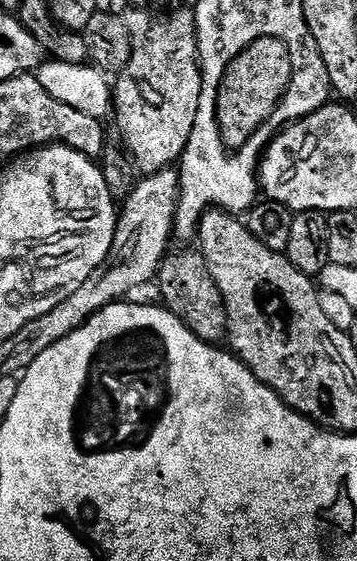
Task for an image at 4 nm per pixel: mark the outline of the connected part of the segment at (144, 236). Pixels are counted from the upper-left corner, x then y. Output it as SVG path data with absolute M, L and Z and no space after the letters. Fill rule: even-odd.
M173 166L162 168L157 173L142 175L133 184L129 196L120 205L113 248L109 252L109 257L105 260L104 265L97 268L95 274L91 274L91 278L87 278L87 282L83 282L83 286L79 286L79 290L75 290L75 294L71 294L71 298L67 298L67 302L59 302L59 306L55 306L55 310L43 314L43 318L35 318L31 322L27 322L27 326L23 326L23 330L19 332L19 335L21 335L19 352L21 352L22 370L29 368L31 362L35 362L35 358L39 358L39 354L43 354L43 350L47 350L47 346L51 346L55 342L59 342L59 338L67 338L67 334L79 330L79 326L83 326L83 322L90 320L99 310L132 297L129 295L136 288L143 287L149 279L152 281L158 275L161 264L171 248L169 236L171 240L171 235L174 233L173 219L177 213L177 199L180 193L181 178L178 169ZM29 334L31 334L31 346L27 346L27 342L25 342L25 348L23 348L23 338L27 340Z

